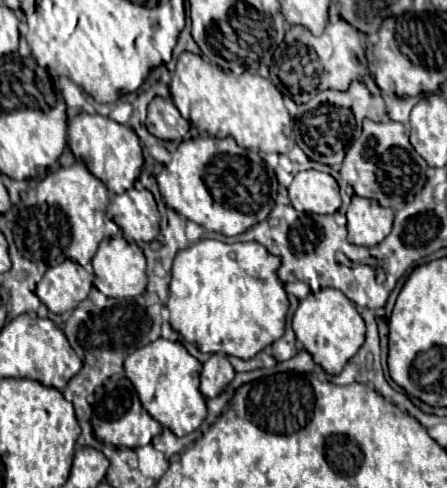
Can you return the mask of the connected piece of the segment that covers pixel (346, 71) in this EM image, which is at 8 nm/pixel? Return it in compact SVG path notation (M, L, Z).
M339 20L337 24L329 24L325 28L325 33L321 36L314 36L311 32L303 26L296 25L290 28L284 37L286 44L301 43L317 52L319 62L323 66L323 76L321 82L317 86L317 90L347 90L349 84L353 80L357 80L359 76L365 74L367 64L363 62L363 58L359 58L359 52L363 52L363 44L361 44L361 34L355 30L351 24Z

